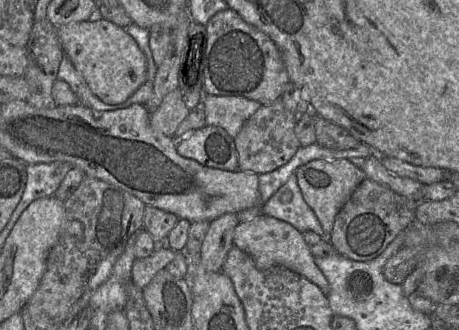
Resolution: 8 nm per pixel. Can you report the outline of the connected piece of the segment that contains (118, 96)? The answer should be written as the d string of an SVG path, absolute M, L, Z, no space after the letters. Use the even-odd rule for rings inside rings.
M97 16L92 19L87 20L87 21L65 24L65 25L58 27L57 29L58 29L58 35L59 35L61 44L62 44L64 54L67 54L69 56L74 67L83 76L84 80L86 81L86 83L89 86L92 93L94 95L96 95L99 99L101 99L103 102L105 102L109 105L122 104L125 101L127 101L142 84L145 83L145 81L147 79L146 57L145 57L144 53L140 50L136 41L122 27L120 27L104 18Z

